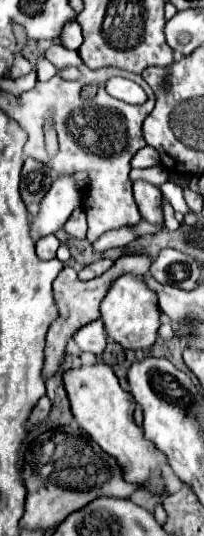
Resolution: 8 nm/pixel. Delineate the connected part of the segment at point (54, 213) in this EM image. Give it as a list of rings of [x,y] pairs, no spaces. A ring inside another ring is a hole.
[[[62,176],[52,182],[30,226],[38,236],[54,234],[64,226],[64,222],[78,206],[80,206],[80,188],[76,186],[72,176]]]

